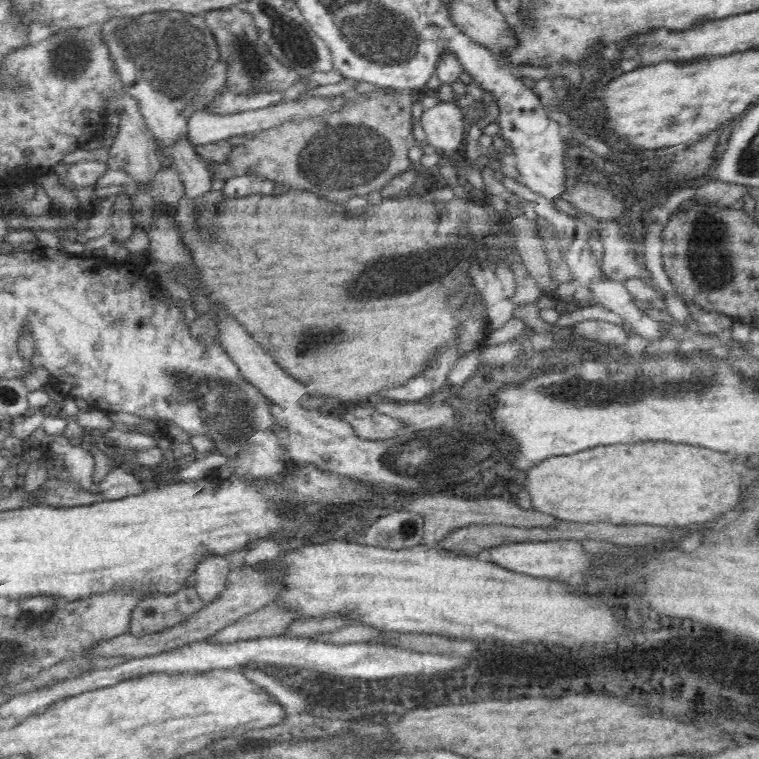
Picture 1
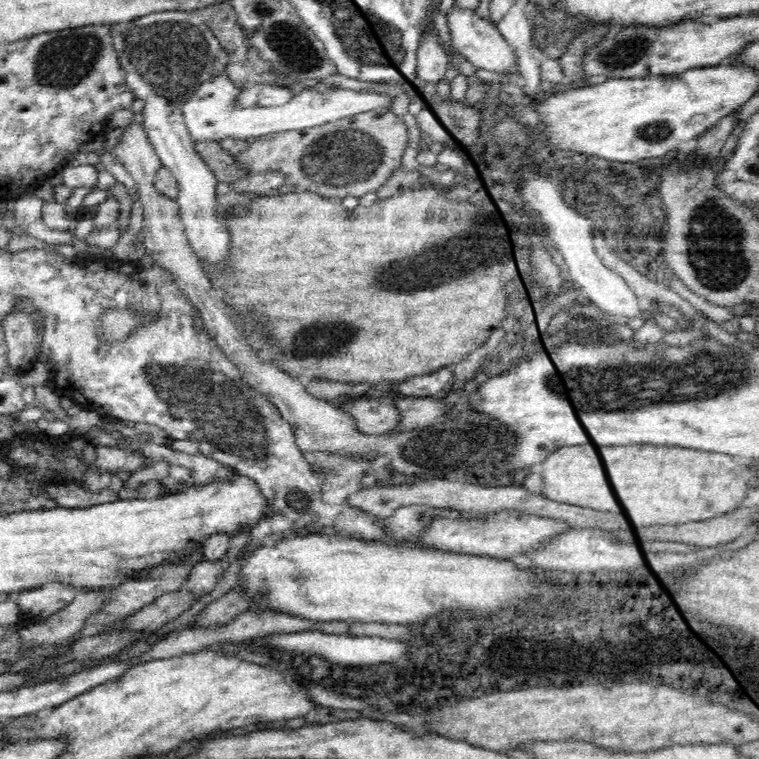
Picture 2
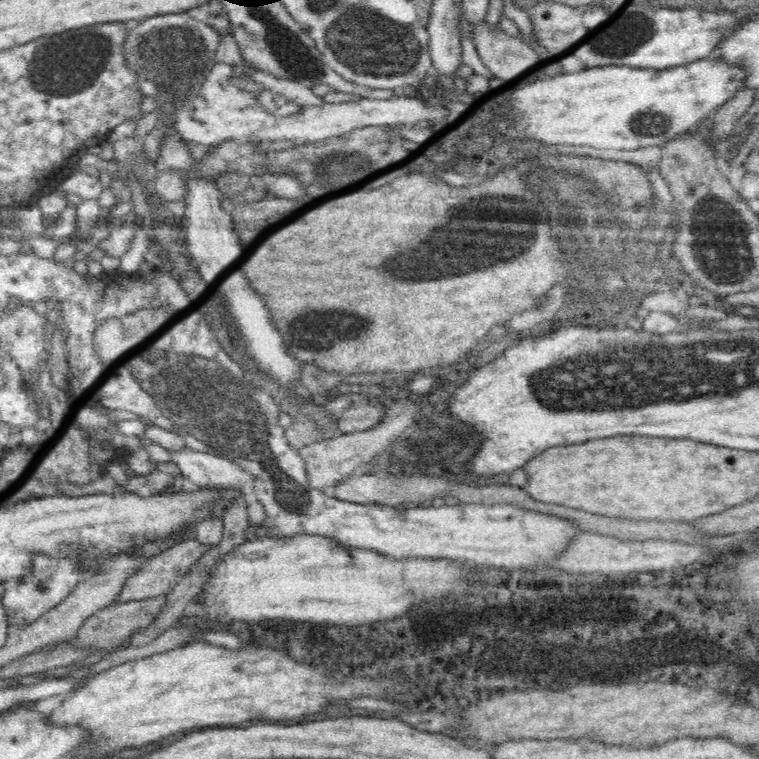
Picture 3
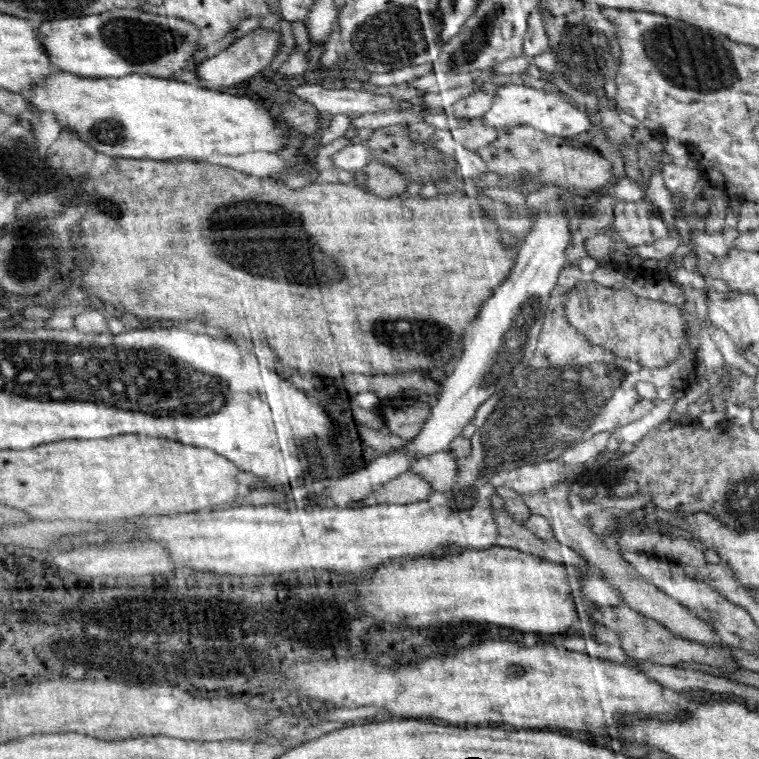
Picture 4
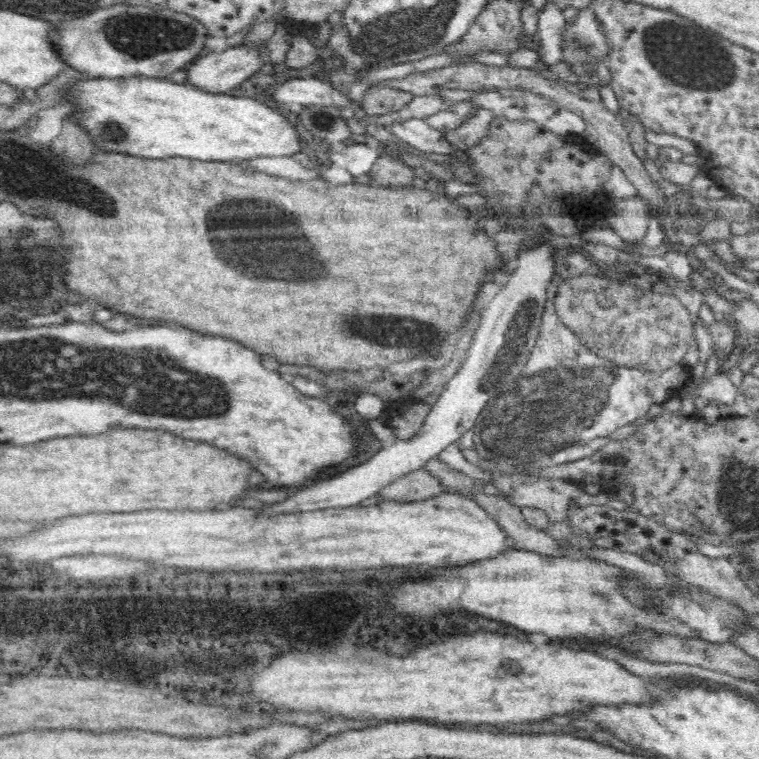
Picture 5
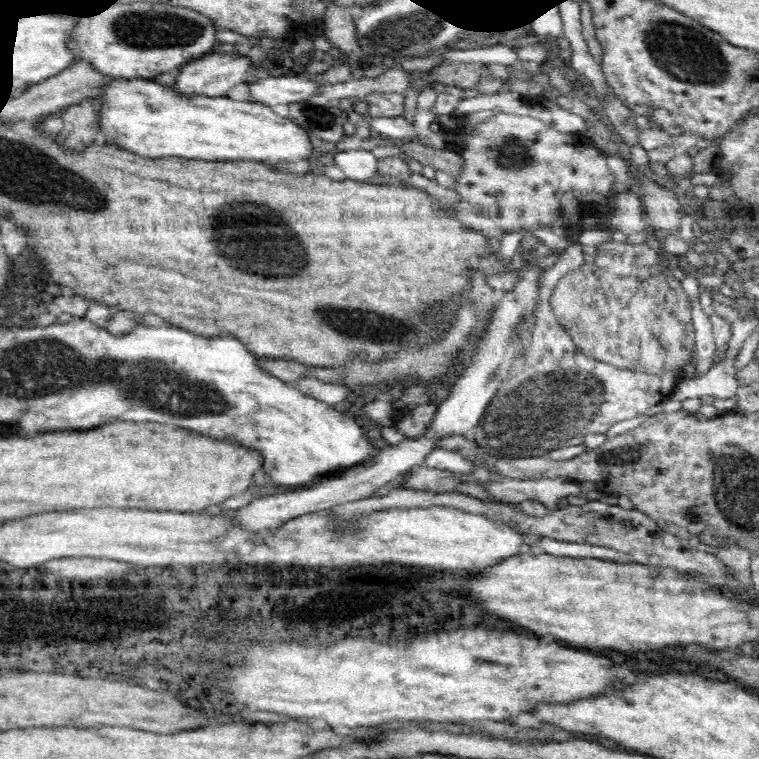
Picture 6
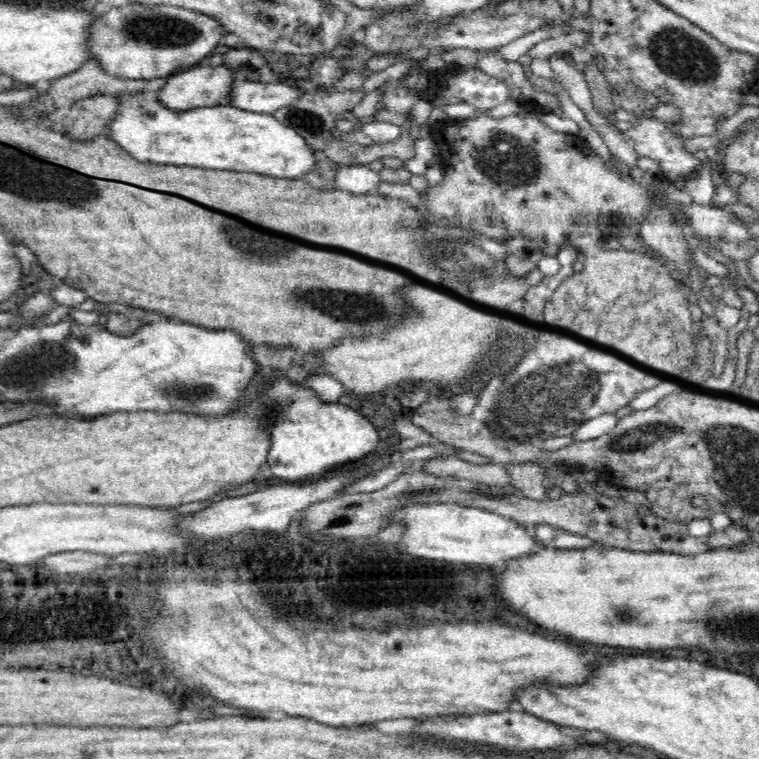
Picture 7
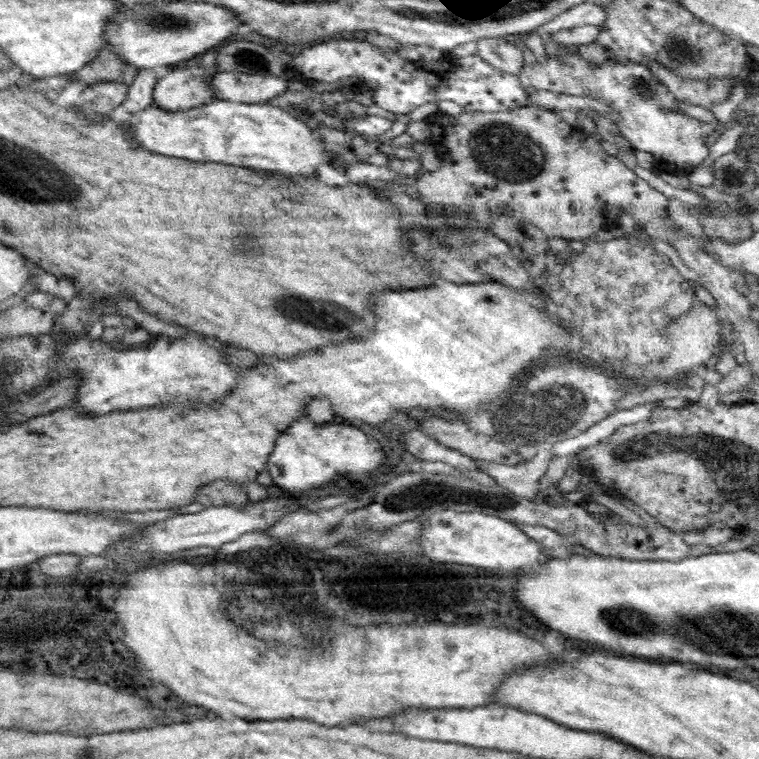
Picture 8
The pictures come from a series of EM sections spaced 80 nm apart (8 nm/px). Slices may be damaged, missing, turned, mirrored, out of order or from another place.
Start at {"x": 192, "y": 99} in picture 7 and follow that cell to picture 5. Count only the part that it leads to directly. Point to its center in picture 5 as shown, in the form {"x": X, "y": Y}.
{"x": 219, "y": 73}

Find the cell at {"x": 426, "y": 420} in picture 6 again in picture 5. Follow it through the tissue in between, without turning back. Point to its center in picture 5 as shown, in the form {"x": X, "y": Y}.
{"x": 406, "y": 418}

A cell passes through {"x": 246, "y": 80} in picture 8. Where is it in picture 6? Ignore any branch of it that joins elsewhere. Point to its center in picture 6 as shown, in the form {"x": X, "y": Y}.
{"x": 279, "y": 91}

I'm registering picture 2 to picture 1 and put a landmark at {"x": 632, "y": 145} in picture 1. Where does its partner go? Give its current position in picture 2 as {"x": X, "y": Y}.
{"x": 618, "y": 154}

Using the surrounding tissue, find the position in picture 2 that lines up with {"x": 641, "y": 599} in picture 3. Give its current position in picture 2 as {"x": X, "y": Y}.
{"x": 652, "y": 596}

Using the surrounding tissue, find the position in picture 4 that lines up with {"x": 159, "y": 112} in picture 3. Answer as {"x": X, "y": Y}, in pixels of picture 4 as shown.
{"x": 603, "y": 107}

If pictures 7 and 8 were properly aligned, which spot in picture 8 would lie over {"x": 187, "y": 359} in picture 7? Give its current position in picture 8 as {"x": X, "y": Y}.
{"x": 185, "y": 366}

